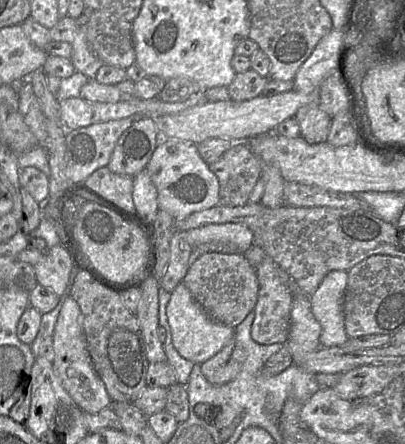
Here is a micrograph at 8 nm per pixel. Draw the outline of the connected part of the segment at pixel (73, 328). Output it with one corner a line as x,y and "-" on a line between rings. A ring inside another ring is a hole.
71,297
66,298
59,313
54,328
53,348
55,353
52,362
54,373
77,406
83,412
91,414
110,407
113,401
110,399
103,381
96,373
87,349
80,307

